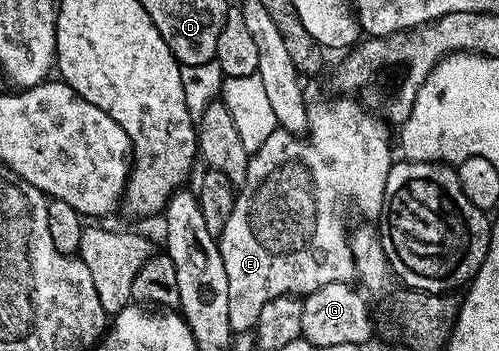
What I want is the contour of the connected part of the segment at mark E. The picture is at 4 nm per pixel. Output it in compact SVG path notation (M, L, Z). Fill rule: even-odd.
M338 98L342 100L326 100L323 104L314 104L311 103L309 105L310 113L308 114L308 135L305 138L299 138L293 132L284 132L284 131L277 131L273 132L272 134L268 134L268 142L264 142L264 146L260 146L260 150L256 150L250 157L250 161L248 162L248 174L246 175L246 181L241 184L241 186L237 189L235 198L234 198L234 205L232 206L232 214L228 214L228 222L224 222L224 230L222 231L222 235L217 237L218 241L218 249L220 250L220 254L224 258L224 270L228 273L228 322L232 326L232 330L236 334L246 334L246 332L255 327L258 323L258 319L260 318L260 310L264 306L264 302L272 302L272 298L280 298L281 296L296 296L299 298L304 298L310 292L315 292L316 290L320 290L320 286L328 286L329 284L350 284L351 281L355 279L356 273L354 270L354 249L352 247L351 241L348 239L348 232L346 236L346 224L342 221L342 204L346 204L351 200L352 203L355 204L356 207L359 208L360 211L366 215L366 218L378 218L381 217L382 214L382 203L384 202L384 190L386 189L386 183L388 182L388 170L391 168L392 165L396 162L396 156L393 156L390 153L390 132L391 129L388 127L387 121L385 119L379 118L377 120L376 117L373 116L370 111L367 110L361 103L360 105L357 104L357 99L354 98Z

